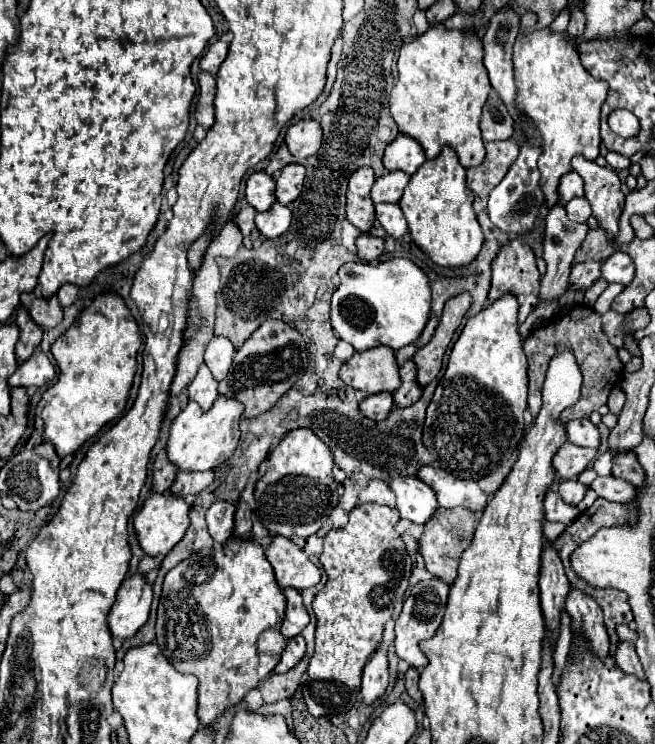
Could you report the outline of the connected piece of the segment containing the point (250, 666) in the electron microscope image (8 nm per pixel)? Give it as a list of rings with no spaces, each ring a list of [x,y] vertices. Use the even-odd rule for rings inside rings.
[[[232,536],[222,550],[200,550],[166,574],[156,618],[156,642],[178,672],[194,674],[200,680],[198,720],[202,726],[212,724],[226,708],[236,706],[280,662],[286,646],[286,638],[280,634],[284,608],[286,600],[282,588],[274,582],[270,562],[264,550],[254,546],[252,540]]]

